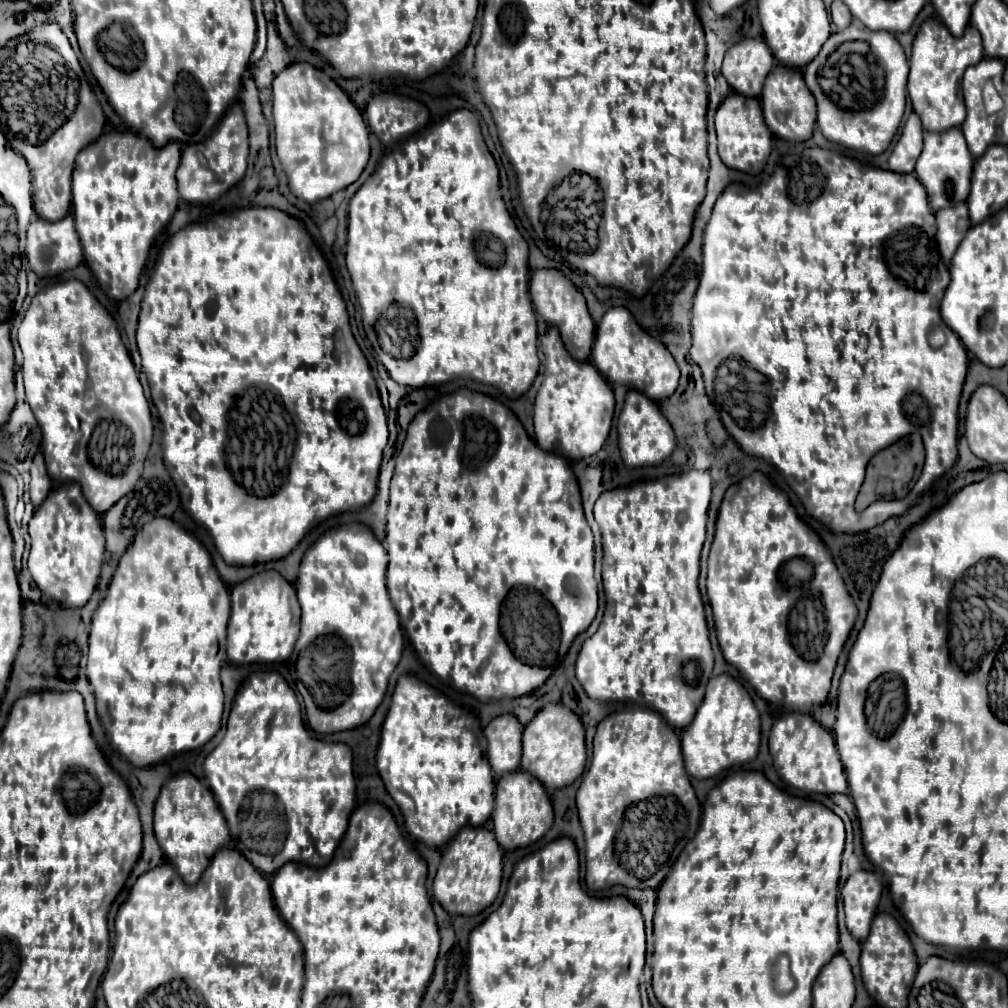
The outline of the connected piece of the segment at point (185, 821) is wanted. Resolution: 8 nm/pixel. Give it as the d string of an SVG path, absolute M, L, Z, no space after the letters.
M190 772L174 776L162 786L154 810L154 832L164 856L174 864L186 884L196 884L216 850L230 842L226 820L210 788Z

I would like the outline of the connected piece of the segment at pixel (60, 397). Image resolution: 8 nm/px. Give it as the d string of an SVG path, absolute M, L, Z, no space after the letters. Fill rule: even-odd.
M70 278L42 288L32 298L18 328L18 342L24 354L26 398L42 428L42 452L48 474L56 480L78 482L92 508L100 514L106 512L140 478L154 430L144 388L114 320L84 282ZM100 418L120 420L132 430L132 458L120 474L98 470L88 460L88 442Z

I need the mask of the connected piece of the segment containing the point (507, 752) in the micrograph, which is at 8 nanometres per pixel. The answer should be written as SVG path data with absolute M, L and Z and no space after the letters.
M514 714L496 716L484 728L488 740L488 760L492 770L500 776L520 766L522 756L522 724Z

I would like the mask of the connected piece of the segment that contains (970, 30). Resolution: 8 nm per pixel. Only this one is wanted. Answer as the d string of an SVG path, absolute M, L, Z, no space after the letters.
M928 20L918 30L912 56L910 56L910 76L908 76L908 94L914 106L914 112L920 116L924 130L944 132L952 126L964 122L964 98L958 94L958 84L968 66L980 62L984 56L980 32L974 26L968 26L962 38L954 38L948 28L940 26L936 20Z

